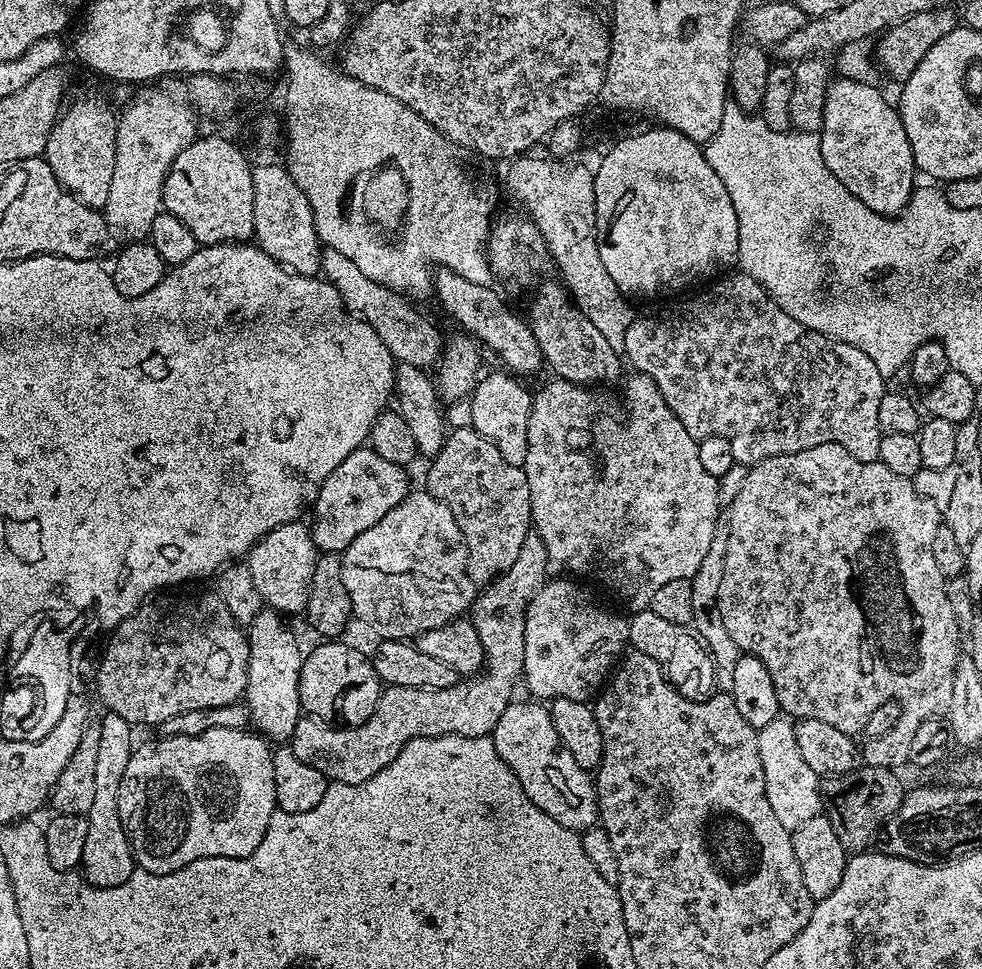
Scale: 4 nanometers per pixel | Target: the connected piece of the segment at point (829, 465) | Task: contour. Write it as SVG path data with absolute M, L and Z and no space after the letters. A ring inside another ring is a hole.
M823 444L789 456L775 456L747 469L738 494L726 508L726 566L722 570L722 587L718 589L718 610L730 638L741 653L756 656L770 670L774 694L778 694L781 713L805 720L816 718L855 737L867 729L874 710L883 704L901 702L908 710L932 712L933 717L945 715L952 701L954 670L962 655L962 633L954 618L950 598L946 594L945 578L934 562L934 530L941 526L940 511L920 496L907 476L894 474L882 463L864 464L842 446Z

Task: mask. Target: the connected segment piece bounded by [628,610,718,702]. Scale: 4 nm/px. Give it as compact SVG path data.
M645 610L635 613L628 620L628 639L635 651L650 654L650 658L658 662L668 683L673 684L686 698L694 702L702 702L717 695L716 663L695 631L689 630L683 624L666 622L666 618L658 618L658 614Z

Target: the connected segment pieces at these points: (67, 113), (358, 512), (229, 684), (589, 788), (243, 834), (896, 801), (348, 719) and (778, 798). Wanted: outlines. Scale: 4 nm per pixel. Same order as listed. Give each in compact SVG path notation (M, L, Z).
M84 96L70 104L61 111L60 119L48 135L43 159L69 195L87 208L102 210L110 195L110 181L114 179L118 116L100 96Z
M371 446L354 450L354 454L350 454L350 458L346 458L330 478L326 478L316 496L316 521L311 521L310 531L317 553L342 554L360 534L370 530L374 522L386 518L394 506L408 497L408 474L405 469L394 466L394 462L378 458Z
M219 595L200 596L189 604L177 608L163 608L160 604L145 602L134 615L116 625L108 645L99 657L99 672L94 684L100 687L104 708L126 718L129 724L159 726L176 714L188 710L210 710L230 706L244 696L248 681L248 637L245 629L234 622L230 610L220 601Z
M513 702L503 711L492 733L495 749L506 766L518 778L526 798L538 806L554 822L581 834L597 827L596 786L589 769L578 766L570 750L558 738L551 711L543 703L519 704Z
M219 728L206 730L201 736L159 739L133 751L118 790L118 814L132 847L133 861L143 871L161 876L182 870L182 866L190 866L198 858L241 860L254 854L270 826L270 818L278 810L269 741L242 728Z
M861 767L860 773L855 773L856 781L840 796L840 820L836 824L836 833L842 842L844 851L849 854L863 852L873 847L872 839L881 835L882 829L900 809L904 801L906 788L900 785L900 780L891 768Z
M320 642L320 645L312 653L303 657L300 666L300 707L309 717L321 722L335 721L337 716L339 723L344 726L365 724L374 714L378 706L378 698L382 691L382 685L378 674L374 670L371 659L363 656L356 648L348 644L336 644L340 642Z
M778 718L756 733L758 750L762 758L762 772L766 778L766 798L770 798L770 807L778 822L789 830L800 828L810 818L821 815L820 783L821 777L802 758L802 750L798 750L796 725L791 719Z

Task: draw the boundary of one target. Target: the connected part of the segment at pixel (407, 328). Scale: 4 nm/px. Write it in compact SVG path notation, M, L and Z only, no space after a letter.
M324 248L320 253L320 272L323 279L338 290L340 301L344 303L344 310L349 316L370 325L374 334L390 350L393 361L409 364L414 368L431 369L441 359L442 343L440 332L420 313L408 306L409 301L399 292L366 278L358 266L346 254L338 254L338 250Z

